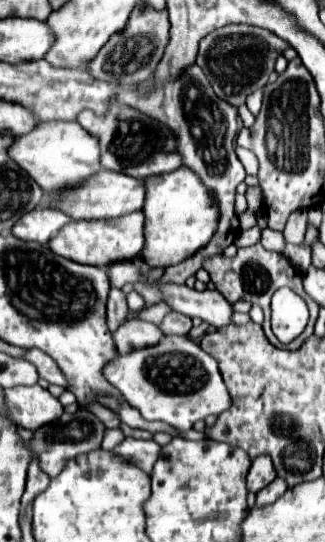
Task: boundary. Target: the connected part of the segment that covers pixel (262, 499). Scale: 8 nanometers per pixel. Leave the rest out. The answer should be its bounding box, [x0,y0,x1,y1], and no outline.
[256,478,286,508]

